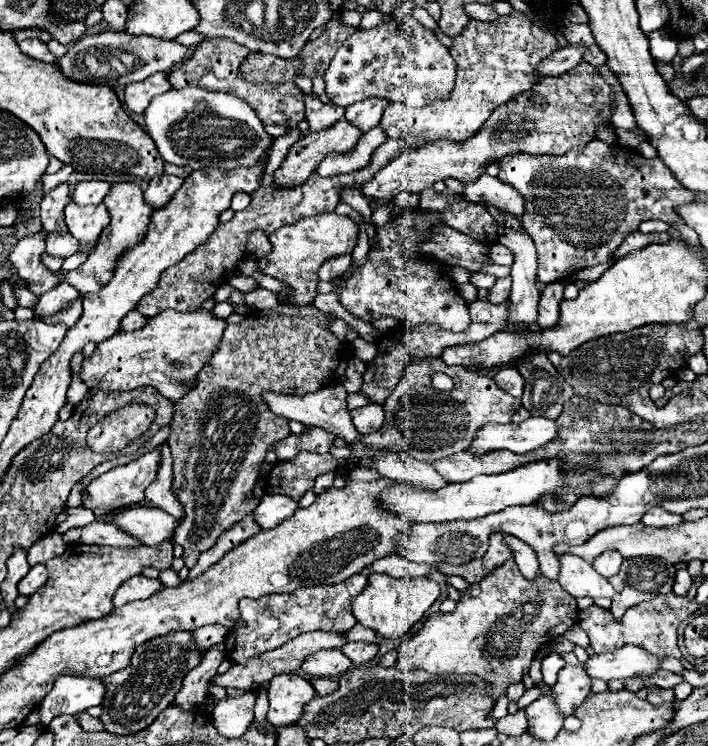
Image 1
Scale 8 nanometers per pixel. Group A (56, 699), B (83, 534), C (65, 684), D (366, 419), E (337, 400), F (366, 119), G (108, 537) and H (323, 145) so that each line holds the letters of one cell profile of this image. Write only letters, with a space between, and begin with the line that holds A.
A C
B G
D
E
F
H

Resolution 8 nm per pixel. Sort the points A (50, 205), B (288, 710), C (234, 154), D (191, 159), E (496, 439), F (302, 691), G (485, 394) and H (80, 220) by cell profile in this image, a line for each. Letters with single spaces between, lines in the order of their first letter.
A
B F
C D
E
G
H

